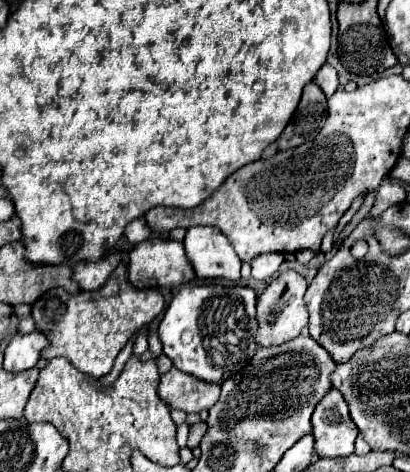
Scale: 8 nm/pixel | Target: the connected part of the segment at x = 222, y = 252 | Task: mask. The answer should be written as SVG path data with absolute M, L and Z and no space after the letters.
M193 226L183 242L197 278L241 280L241 258L219 228Z

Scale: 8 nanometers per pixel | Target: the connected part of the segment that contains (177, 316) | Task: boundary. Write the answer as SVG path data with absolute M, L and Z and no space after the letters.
M213 284L181 288L159 324L163 354L173 360L175 368L205 382L223 382L237 374L257 350L257 346L251 344L257 332L255 298L255 290L245 286Z

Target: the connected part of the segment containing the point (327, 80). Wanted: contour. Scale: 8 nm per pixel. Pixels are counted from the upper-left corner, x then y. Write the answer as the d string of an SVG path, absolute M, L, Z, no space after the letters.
M325 64L325 66L323 66L319 72L317 72L317 76L315 76L315 82L321 86L321 90L325 92L325 96L327 96L327 98L331 98L331 96L335 94L337 86L339 86L335 68L333 68L333 66L329 66L329 64Z

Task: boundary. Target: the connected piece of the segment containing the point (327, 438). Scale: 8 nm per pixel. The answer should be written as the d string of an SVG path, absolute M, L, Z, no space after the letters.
M331 388L325 398L317 404L313 418L315 452L319 456L349 456L357 438L357 426L349 416L347 402L337 388Z

